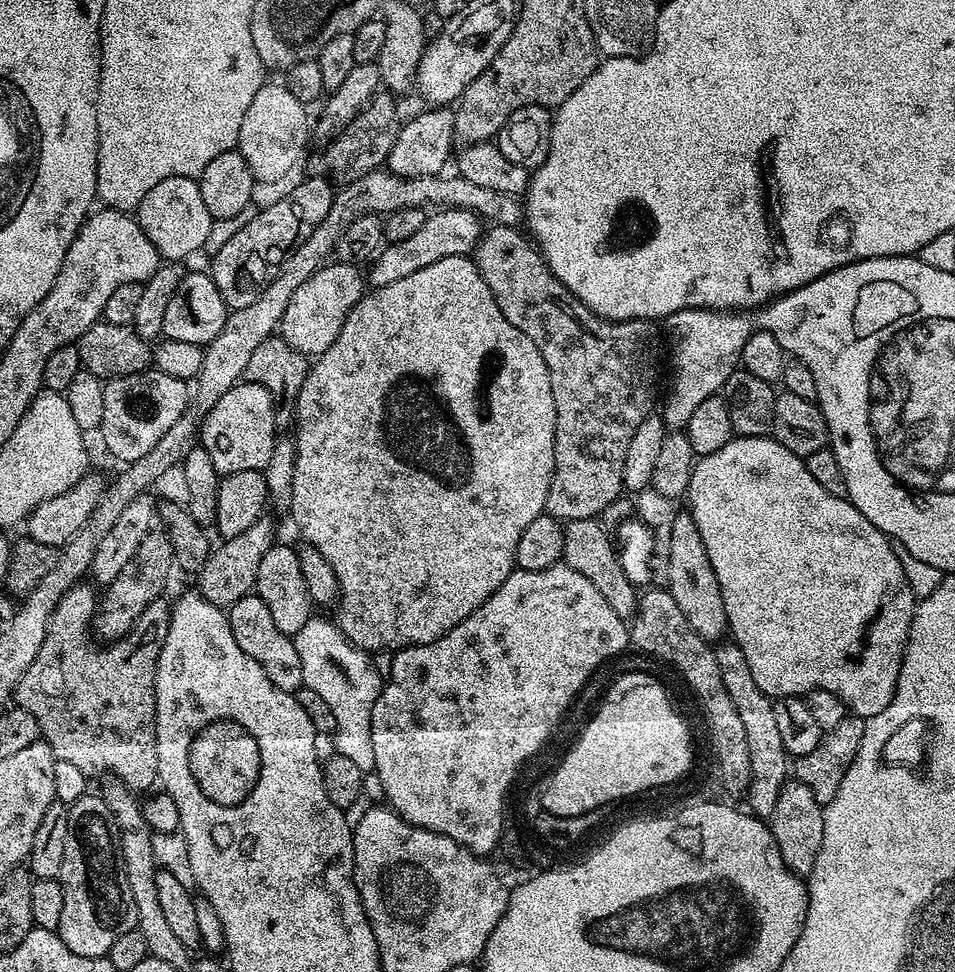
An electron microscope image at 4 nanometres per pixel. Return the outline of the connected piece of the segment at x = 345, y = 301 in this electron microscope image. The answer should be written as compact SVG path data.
M339 262L325 263L324 267L317 268L294 294L290 294L290 302L286 305L286 314L282 314L278 334L294 350L304 356L315 358L320 356L330 346L334 346L334 338L342 330L342 322L354 310L354 306L366 295L366 276L357 265L342 264Z

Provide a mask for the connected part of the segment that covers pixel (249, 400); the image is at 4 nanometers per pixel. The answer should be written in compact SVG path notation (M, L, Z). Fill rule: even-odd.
M241 382L226 390L214 410L210 410L198 429L198 444L210 454L216 471L221 474L242 470L263 470L270 462L278 431L278 409L266 386Z

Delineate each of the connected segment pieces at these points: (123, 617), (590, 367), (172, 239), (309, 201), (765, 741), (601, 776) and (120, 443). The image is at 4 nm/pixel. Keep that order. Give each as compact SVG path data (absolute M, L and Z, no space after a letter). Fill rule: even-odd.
M153 530L142 538L142 546L138 546L134 558L122 566L118 578L110 582L99 597L96 615L92 618L92 632L101 641L120 640L136 625L142 610L150 606L150 602L161 599L165 595L164 587L168 584L168 575L174 572L172 548L168 533L164 530Z
M501 224L489 227L476 244L474 259L486 286L490 286L490 290L494 294L494 302L498 302L498 310L502 310L502 314L506 314L506 322L510 322L510 326L518 326L518 330L522 330L522 334L526 334L526 338L530 338L530 342L534 342L538 346L538 354L542 354L542 362L546 362L550 374L550 390L554 390L554 406L556 407L556 429L554 430L554 474L550 482L550 490L546 494L545 513L561 522L590 520L599 517L625 491L622 482L622 466L626 466L626 450L630 447L630 438L634 438L634 430L638 430L638 426L642 426L644 419L653 415L655 408L652 407L655 404L657 407L658 404L656 387L660 384L661 329L650 320L611 321L604 320L598 314L591 312L577 296L570 294L570 290L566 290L566 286L562 286L562 282L558 282L558 278L544 261L544 255L540 249L520 228L511 228Z
M191 176L162 178L162 182L158 182L158 186L149 190L146 198L138 202L134 215L138 226L142 226L142 234L154 242L154 250L158 250L160 259L164 262L184 262L187 256L200 252L210 237L213 224L200 185Z
M312 174L309 180L290 189L273 204L263 205L252 222L242 227L238 234L234 234L220 250L210 256L212 281L214 286L218 286L218 294L222 294L229 309L250 306L250 302L254 302L254 298L258 298L262 290L266 290L269 282L280 273L284 259L295 250L300 241L310 238L318 222L326 218L333 195L333 181Z
M720 642L715 645L718 674L722 674L722 686L726 686L726 694L738 709L738 719L746 730L746 747L750 749L750 782L746 799L747 807L761 818L771 818L774 806L778 802L780 787L790 776L790 757L786 746L782 746L782 737L774 719L773 697L768 696L754 682L754 674L750 674L750 666L746 663L746 654L735 642ZM789 763L789 764L788 764Z
M663 683L657 688L636 688L636 692L628 692L620 704L602 706L602 710L590 720L580 741L571 745L568 760L561 763L560 776L552 779L552 788L542 804L543 811L558 816L586 814L604 804L620 801L624 792L633 792L639 797L647 784L655 784L658 790L663 789L664 776L678 776L684 764L693 763L688 724L682 717L676 716L674 709L668 708L668 692Z
M155 370L119 376L116 380L109 380L104 385L104 409L102 410L102 422L99 435L104 435L104 444L112 456L117 456L120 462L131 462L142 458L142 454L150 454L155 444L162 439L162 434L178 422L178 418L188 408L190 388L187 383L178 378L170 378L170 374L162 374Z

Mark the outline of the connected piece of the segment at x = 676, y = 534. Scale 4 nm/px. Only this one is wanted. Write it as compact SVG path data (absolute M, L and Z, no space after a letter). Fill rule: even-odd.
M677 511L670 528L670 554L667 556L666 565L666 587L674 602L678 602L686 622L690 622L690 630L694 630L694 634L698 634L703 640L723 641L728 632L726 606L722 602L718 574L714 574L714 566L710 566L710 554L706 554L706 545L702 542L702 534L698 534L698 526L691 511Z

